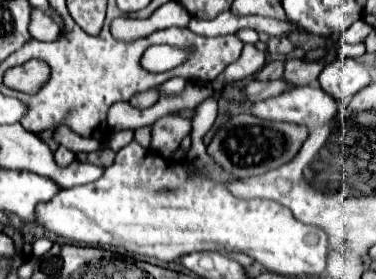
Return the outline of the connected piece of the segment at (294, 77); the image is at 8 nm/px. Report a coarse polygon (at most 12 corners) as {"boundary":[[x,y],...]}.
{"boundary":[[287,60],[283,78],[293,86],[315,84],[323,62]]}

